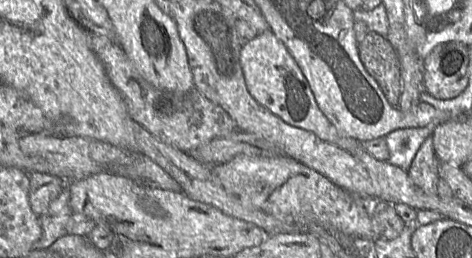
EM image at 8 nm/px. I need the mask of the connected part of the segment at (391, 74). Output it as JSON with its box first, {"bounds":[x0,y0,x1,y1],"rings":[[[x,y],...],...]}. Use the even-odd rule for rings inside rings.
{"bounds":[357,31,401,107],"rings":[[[368,31],[357,43],[359,58],[379,85],[390,105],[398,107],[401,95],[400,65],[390,42],[378,33]]]}

